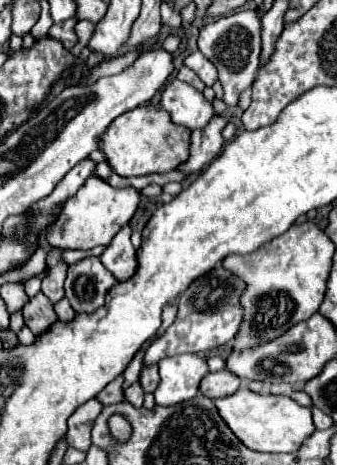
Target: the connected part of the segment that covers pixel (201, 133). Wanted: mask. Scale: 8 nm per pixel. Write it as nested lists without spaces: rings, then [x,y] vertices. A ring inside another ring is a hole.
[[[215,112],[215,116],[209,120],[209,124],[203,130],[195,130],[191,136],[191,156],[185,164],[179,166],[179,170],[191,174],[203,170],[211,160],[215,160],[225,144],[221,136],[225,124],[227,120]]]

